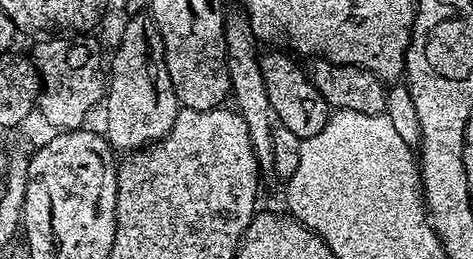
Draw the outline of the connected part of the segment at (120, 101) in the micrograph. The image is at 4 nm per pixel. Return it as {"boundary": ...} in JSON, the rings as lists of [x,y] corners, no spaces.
{"boundary":[[[134,58],[130,65],[116,63],[116,70],[116,83],[112,83],[112,111],[109,113],[112,127],[107,131],[106,138],[117,152],[131,153],[164,138],[182,108],[174,93],[166,61],[141,63],[138,58]]]}

